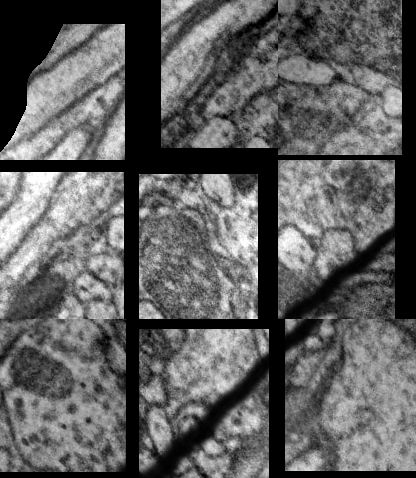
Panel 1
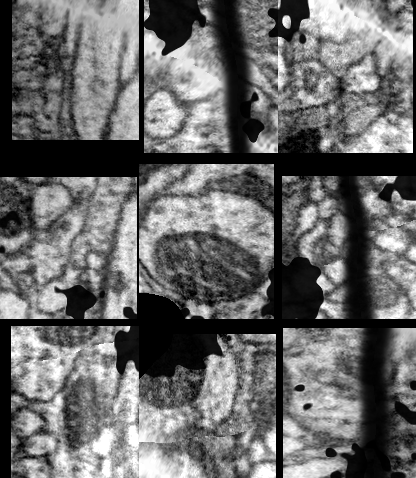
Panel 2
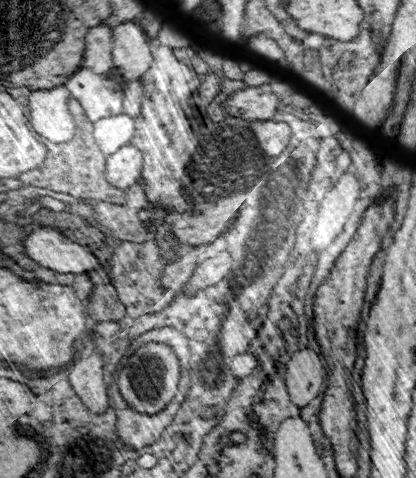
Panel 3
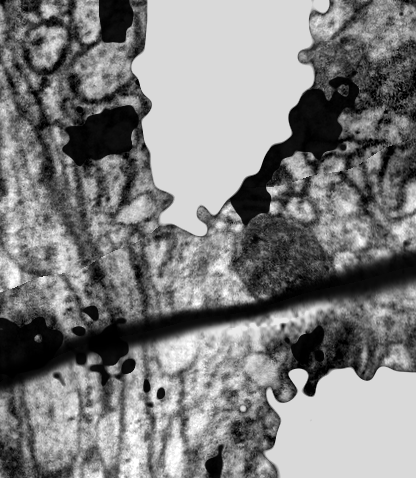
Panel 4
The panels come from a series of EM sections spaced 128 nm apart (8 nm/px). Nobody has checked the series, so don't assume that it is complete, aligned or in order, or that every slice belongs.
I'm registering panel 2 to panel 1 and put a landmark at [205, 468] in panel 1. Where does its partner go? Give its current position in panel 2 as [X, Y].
[317, 195]

